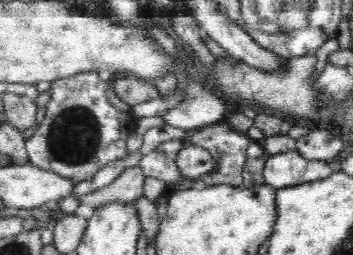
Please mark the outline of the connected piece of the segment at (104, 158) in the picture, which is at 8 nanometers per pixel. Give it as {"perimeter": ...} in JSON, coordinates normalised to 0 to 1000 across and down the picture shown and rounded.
{"perimeter":[[[263,271],[252,282],[224,282],[221,294],[207,294],[195,306],[167,310],[164,318],[144,322],[144,396],[133,404],[130,451],[125,455],[116,490],[110,490],[110,506],[99,514],[102,522],[96,529],[76,529],[74,588],[88,643],[113,655],[116,663],[150,675],[153,682],[170,686],[176,698],[190,698],[195,710],[229,714],[241,710],[241,702],[258,702],[263,686],[269,686],[269,678],[286,663],[286,655],[297,655],[309,647],[309,639],[320,639],[320,631],[343,631],[343,624],[363,612],[365,592],[360,592],[360,541],[388,494],[382,482],[377,482],[377,475],[371,475],[380,455],[360,451],[360,443],[343,443],[337,427],[326,427],[326,420],[309,404],[309,388],[303,388],[306,325],[286,318],[280,298],[283,286],[275,282],[275,271]]]}

